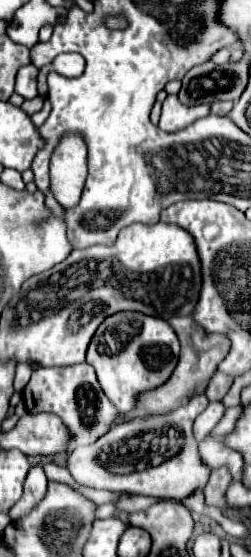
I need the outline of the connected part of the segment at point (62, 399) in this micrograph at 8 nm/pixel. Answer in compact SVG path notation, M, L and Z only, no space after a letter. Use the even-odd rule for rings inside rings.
M87 362L61 368L37 368L29 384L23 388L23 402L27 402L27 410L31 414L53 412L65 422L65 426L73 434L73 442L67 452L73 452L77 446L95 442L111 428L111 420L117 416L117 408L103 394L95 370Z

